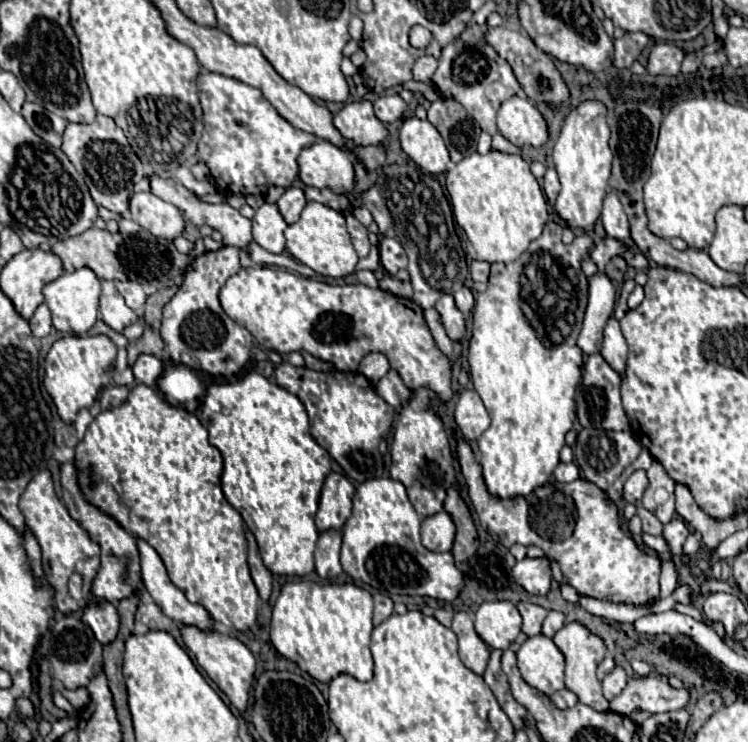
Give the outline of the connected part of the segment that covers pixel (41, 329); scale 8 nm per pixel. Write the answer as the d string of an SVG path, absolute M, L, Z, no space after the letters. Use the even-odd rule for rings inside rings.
M41 303L33 317L29 319L29 325L33 329L33 335L35 337L47 337L49 331L51 331L51 313L49 313L49 307L45 303Z

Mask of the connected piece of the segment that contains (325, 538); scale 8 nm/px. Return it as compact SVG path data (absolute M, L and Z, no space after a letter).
M327 529L319 535L315 549L315 571L321 579L335 579L343 569L339 563L341 533L337 529Z

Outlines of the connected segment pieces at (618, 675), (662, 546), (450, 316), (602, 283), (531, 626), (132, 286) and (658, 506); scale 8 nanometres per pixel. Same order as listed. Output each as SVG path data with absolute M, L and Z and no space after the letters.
M615 667L615 669L603 679L603 695L605 695L607 699L617 697L617 695L625 689L627 679L629 679L629 677L627 677L625 669L623 669L623 667Z
M643 535L643 543L649 551L657 553L661 559L665 559L669 555L669 545L663 537L653 537L653 535Z
M451 295L441 297L441 301L437 301L435 307L441 315L441 321L445 325L445 331L449 335L451 341L461 341L465 335L465 315L455 307L455 301Z
M599 271L589 277L589 305L583 319L583 329L579 333L577 345L585 355L593 355L603 345L603 329L607 319L613 315L615 307L615 287L611 279Z
M523 601L517 603L517 609L523 617L523 633L529 635L529 637L541 633L541 625L545 621L547 609L543 609L539 605L533 605L533 603L523 603Z
M100 279L102 282L103 291L103 281L111 281L115 285L115 289L119 289L119 293L123 295L125 303L133 309L133 311L141 311L143 305L145 305L145 291L139 283L133 283L133 281L127 281L129 279Z
M653 461L653 465L647 469L649 485L643 493L643 507L649 509L659 517L661 523L669 523L675 513L675 481L667 475L663 465L659 461Z

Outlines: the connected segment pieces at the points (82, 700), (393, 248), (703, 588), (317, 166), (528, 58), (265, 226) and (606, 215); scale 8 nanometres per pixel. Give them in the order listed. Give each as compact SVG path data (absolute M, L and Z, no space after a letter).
M61 687L59 689L61 691L61 695L77 709L77 711L81 711L87 703L89 703L89 691L85 689L85 687L81 687L81 689L75 689L75 691L69 691L69 689L65 689L65 687Z
M383 237L379 241L379 257L381 257L381 265L391 275L395 275L399 269L405 269L407 267L405 249L401 247L401 243L397 239Z
M708 579L701 584L698 594L714 592L732 593L732 588L727 582L724 582L722 580L717 581L714 579Z
M325 139L301 149L297 157L299 179L305 185L323 189L329 187L337 193L353 193L355 173L349 155Z
M489 27L487 29L487 41L489 45L493 45L497 49L497 53L501 57L505 57L509 61L509 65L513 67L513 73L521 85L521 89L525 91L525 95L539 103L547 103L551 109L555 109L557 105L561 105L563 101L569 99L569 87L563 81L559 69L555 67L555 63L551 61L549 55L545 55L541 49L535 47L535 43L521 31L511 31L507 27Z
M265 203L257 209L253 217L253 239L263 249L271 253L283 253L285 251L285 231L287 223L283 215L279 213L275 203Z
M609 191L605 201L603 201L601 223L603 223L609 237L613 237L613 239L627 239L629 237L627 215L625 215L625 211L623 211L623 207L613 191Z

